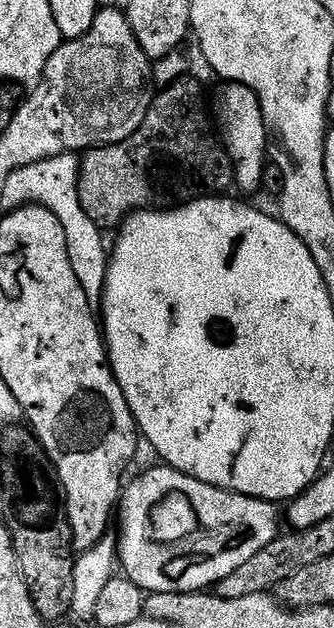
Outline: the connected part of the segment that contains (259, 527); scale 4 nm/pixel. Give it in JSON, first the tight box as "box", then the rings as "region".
{"box":[120,468,280,594],"region":[[[161,468],[140,474],[131,485],[129,482],[120,498],[120,565],[122,569],[126,568],[123,569],[125,576],[135,581],[147,594],[209,590],[279,537],[280,509],[275,502],[245,497],[242,493],[230,493],[226,489],[200,483],[200,479],[192,479],[175,469]]]}

